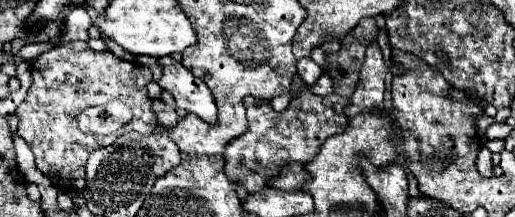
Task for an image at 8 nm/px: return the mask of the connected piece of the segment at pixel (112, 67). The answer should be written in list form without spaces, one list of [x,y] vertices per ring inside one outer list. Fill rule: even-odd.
[[[62,41],[54,49],[42,53],[32,65],[32,85],[26,99],[18,105],[20,117],[18,135],[30,145],[36,167],[50,177],[62,191],[84,189],[84,165],[90,151],[113,145],[124,133],[138,131],[142,135],[154,133],[156,115],[150,107],[146,85],[152,81],[152,71],[144,65],[124,61],[108,51],[94,51],[84,41]],[[107,100],[124,101],[133,111],[133,119],[111,135],[82,133],[76,125],[76,111],[100,105]]]

